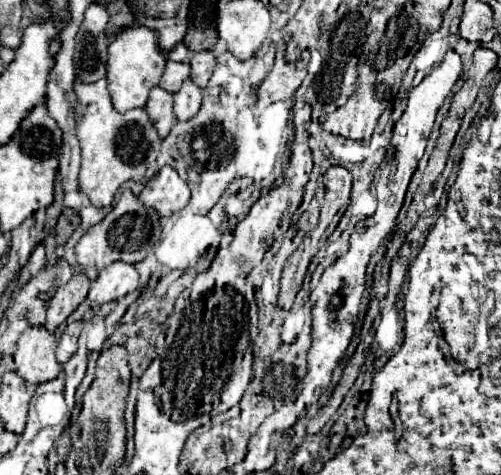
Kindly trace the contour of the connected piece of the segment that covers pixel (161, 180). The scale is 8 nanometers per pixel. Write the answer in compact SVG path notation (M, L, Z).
M164 166L144 186L138 198L160 216L170 216L170 208L184 208L190 202L190 188L172 166Z

